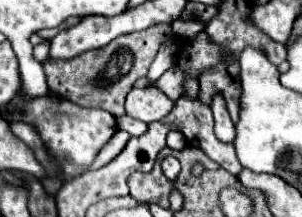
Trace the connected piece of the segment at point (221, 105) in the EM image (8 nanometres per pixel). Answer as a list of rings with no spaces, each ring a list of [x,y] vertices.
[[[216,92],[214,98],[212,98],[212,104],[210,104],[212,112],[214,112],[214,132],[218,136],[218,140],[222,142],[232,142],[234,140],[234,124],[228,116],[228,110],[226,110],[226,102],[224,102],[224,96],[222,92]]]

